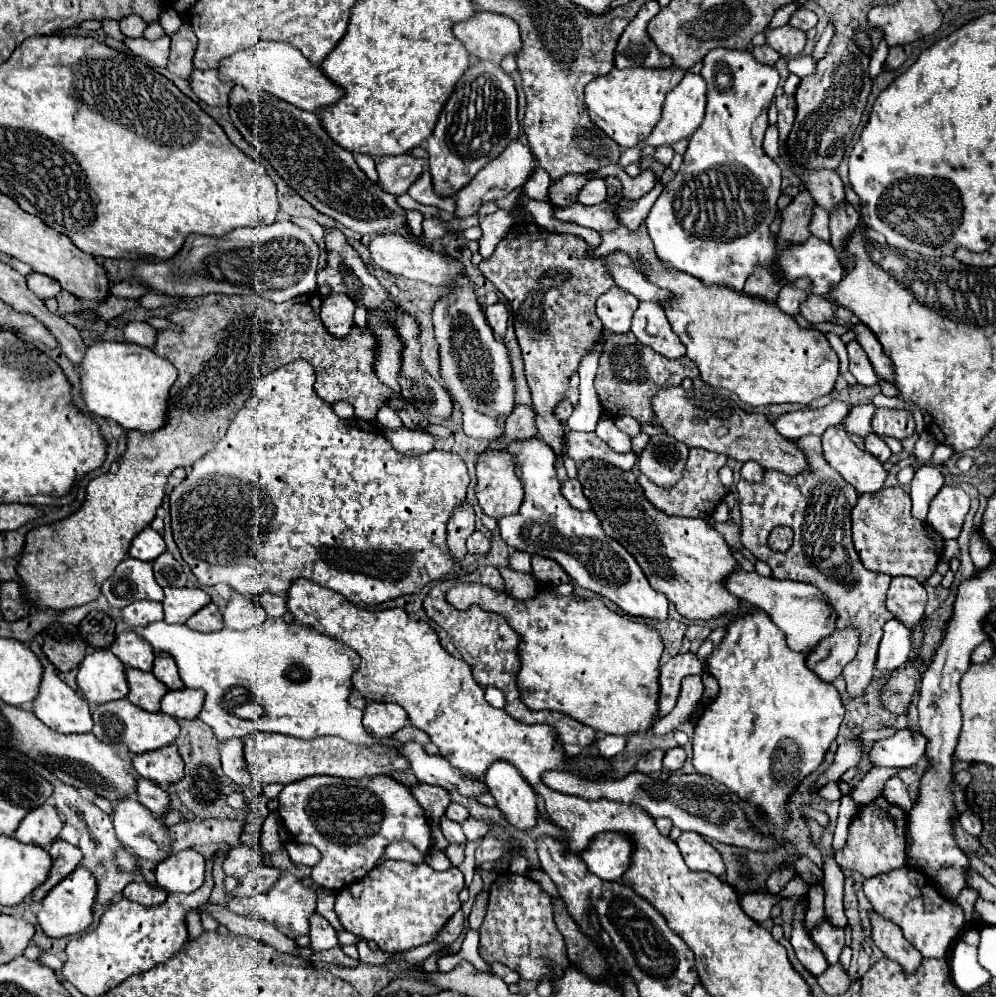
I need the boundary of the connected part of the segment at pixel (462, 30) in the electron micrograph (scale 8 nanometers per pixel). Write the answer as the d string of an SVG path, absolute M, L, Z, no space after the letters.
M478 12L466 22L454 26L454 36L466 46L476 60L500 64L504 56L516 56L522 48L518 24L508 16Z

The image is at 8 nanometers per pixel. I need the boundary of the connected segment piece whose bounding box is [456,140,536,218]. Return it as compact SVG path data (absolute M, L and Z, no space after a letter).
M514 140L514 144L510 144L496 160L492 160L490 164L486 164L474 178L470 184L466 184L466 188L462 188L456 194L456 216L464 218L470 216L474 212L478 212L480 204L488 202L488 200L498 200L504 198L508 192L512 192L514 188L520 188L526 184L526 180L534 174L536 168L536 160L534 156L530 156L530 148L528 144L522 144L518 140Z

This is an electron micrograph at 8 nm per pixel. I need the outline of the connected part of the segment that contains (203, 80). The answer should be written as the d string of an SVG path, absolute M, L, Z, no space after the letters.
M192 70L190 86L194 94L208 106L226 106L232 82L222 82L216 70Z

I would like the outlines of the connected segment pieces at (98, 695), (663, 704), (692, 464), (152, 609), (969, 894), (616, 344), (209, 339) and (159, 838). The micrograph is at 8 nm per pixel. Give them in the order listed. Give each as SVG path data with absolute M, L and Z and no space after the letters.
M94 650L78 670L78 688L88 704L106 704L128 694L122 662L110 650Z
M694 652L676 654L660 668L660 712L658 716L668 714L680 696L682 680L690 674L702 674L702 664Z
M690 448L690 456L688 456L688 462L686 462L686 470L684 470L684 476L682 480L666 490L666 488L660 488L656 484L652 484L650 480L646 480L646 476L638 476L638 484L642 486L644 490L644 496L650 500L650 504L654 508L658 508L660 512L664 514L670 514L670 516L686 516L686 518L710 518L716 510L716 506L724 500L726 496L726 488L722 486L720 478L718 478L718 472L722 466L726 466L726 456L724 454L718 454L718 452L710 452L710 450L704 450L704 448Z
M132 602L122 610L126 624L130 626L146 626L150 622L162 620L162 604L160 602Z
M964 886L964 890L960 892L960 896L957 897L956 902L960 904L964 914L966 916L966 922L971 920L971 913L973 911L973 906L978 899L978 892L974 892L970 886Z
M632 332L626 334L606 334L604 340L604 350L598 360L598 372L594 378L594 388L598 394L598 400L602 404L602 410L610 418L622 418L622 416L632 416L640 424L654 424L656 416L650 404L650 398L654 398L662 388L672 388L680 386L682 380L698 378L698 366L688 360L686 356L670 360L652 348L646 348L636 340Z
M208 294L202 298L202 304L198 308L174 310L166 318L168 322L182 328L180 332L174 328L160 330L156 336L156 344L152 346L152 352L170 360L178 370L178 378L170 388L170 396L168 396L166 424L160 430L148 434L130 430L126 434L126 452L122 454L118 470L90 480L86 486L86 498L74 514L46 526L36 526L26 534L24 554L16 570L22 578L24 590L28 592L28 600L34 602L34 606L38 608L50 606L62 612L68 608L94 602L100 596L102 582L110 578L118 562L126 558L132 538L138 532L142 532L146 526L150 526L150 522L156 518L156 510L162 504L166 492L168 476L176 468L190 468L198 458L202 458L222 440L230 422L250 398L254 380L258 380L258 376L270 374L272 370L284 366L286 362L304 358L316 368L316 384L314 384L316 394L330 404L338 400L352 404L356 418L362 418L366 422L372 422L378 410L390 400L402 400L402 394L382 384L376 376L374 362L378 354L378 338L372 334L370 326L360 328L354 324L350 334L342 338L330 336L308 302L300 304L290 300L286 304L274 304L254 294L250 296Z
M134 798L114 804L114 828L118 840L144 862L160 862L170 854L168 828Z

